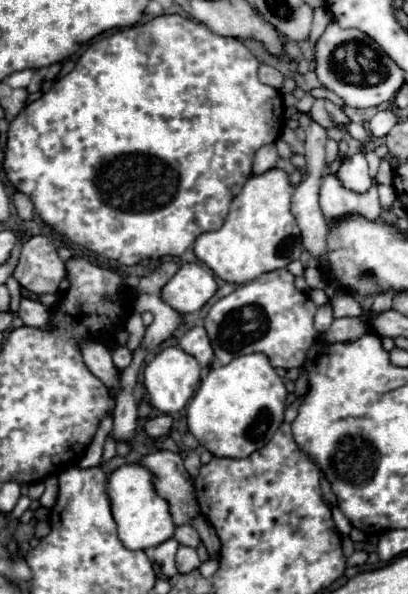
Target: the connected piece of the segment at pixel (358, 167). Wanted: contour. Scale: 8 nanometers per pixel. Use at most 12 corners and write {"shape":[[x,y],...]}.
{"shape":[[363,153],[347,157],[337,171],[343,187],[365,193],[373,185]]}

